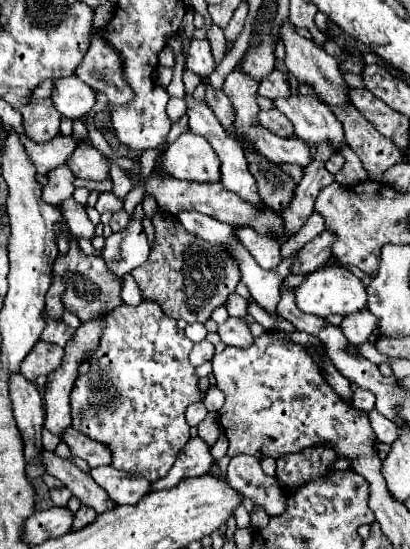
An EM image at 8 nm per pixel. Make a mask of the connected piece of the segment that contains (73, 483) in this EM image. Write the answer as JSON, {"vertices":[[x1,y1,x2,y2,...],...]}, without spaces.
{"vertices":[[43,452,43,466,47,468,49,474,59,478,73,492,73,496,81,500,83,506,93,508,97,514,117,508,117,504,109,498,109,494,99,484,95,484,89,474,81,472,69,460,57,458,55,452]]}

